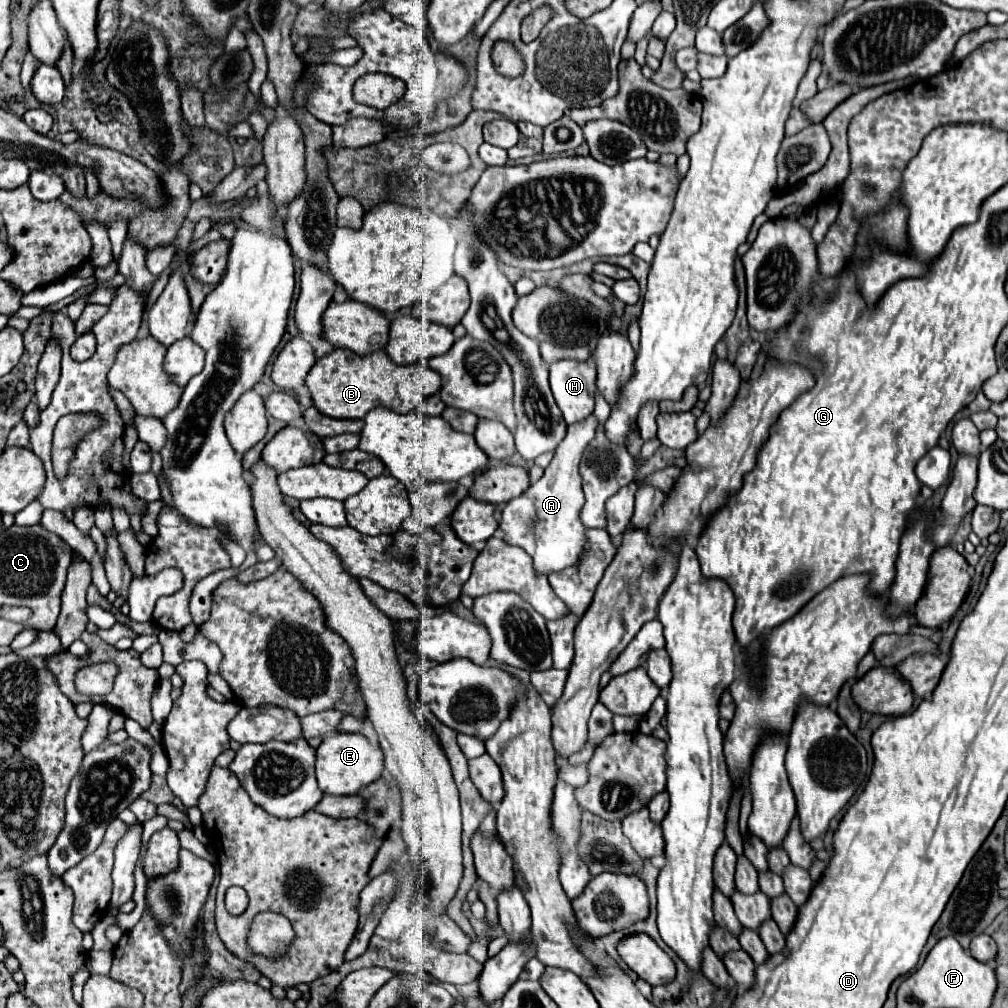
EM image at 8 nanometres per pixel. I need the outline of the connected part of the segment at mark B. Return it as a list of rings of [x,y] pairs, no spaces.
[[[334,349],[332,353],[316,359],[314,367],[306,375],[306,385],[318,411],[328,413],[334,419],[364,419],[370,409],[380,405],[394,409],[396,413],[416,409],[424,397],[440,391],[440,375],[424,363],[396,365],[384,349],[364,357],[344,357],[344,349]]]

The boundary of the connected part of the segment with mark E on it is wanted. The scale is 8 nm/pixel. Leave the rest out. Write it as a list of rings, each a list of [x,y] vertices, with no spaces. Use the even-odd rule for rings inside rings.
[[[332,733],[322,739],[316,751],[316,779],[326,795],[352,795],[376,781],[384,771],[384,753],[380,745],[370,743],[362,733]]]

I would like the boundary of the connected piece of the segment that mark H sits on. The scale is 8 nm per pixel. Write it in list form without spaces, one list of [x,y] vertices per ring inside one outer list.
[[[562,359],[550,365],[552,393],[568,425],[586,419],[594,411],[596,374],[592,359]]]

